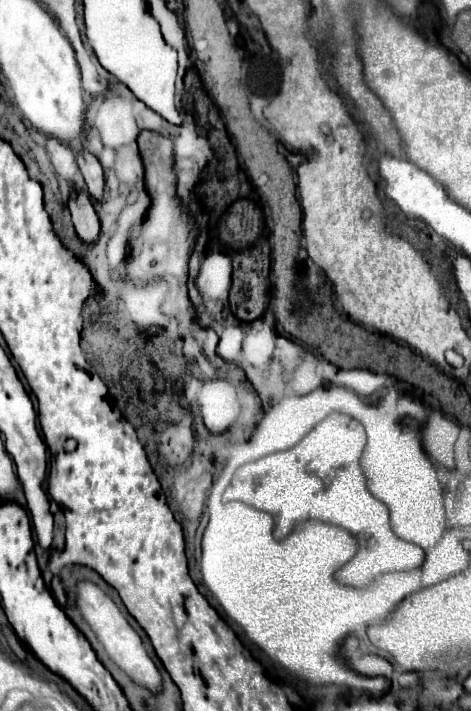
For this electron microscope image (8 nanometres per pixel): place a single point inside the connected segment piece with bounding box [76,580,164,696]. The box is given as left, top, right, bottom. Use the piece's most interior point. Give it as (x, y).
(124, 647)

